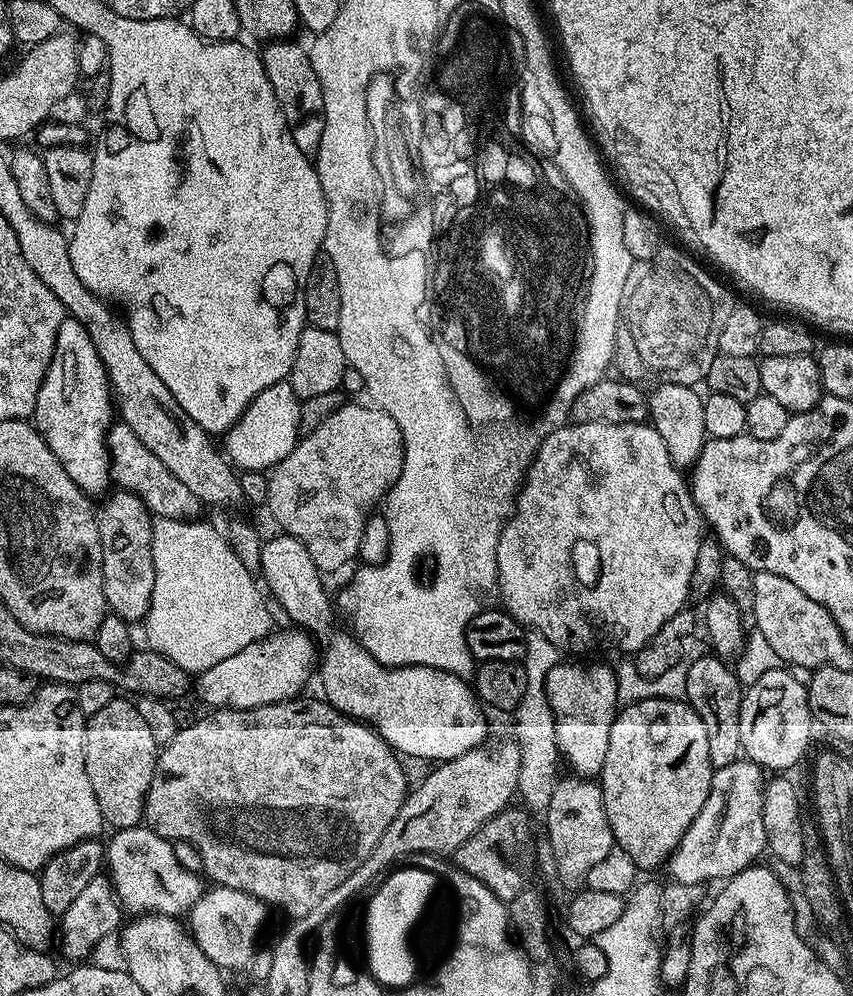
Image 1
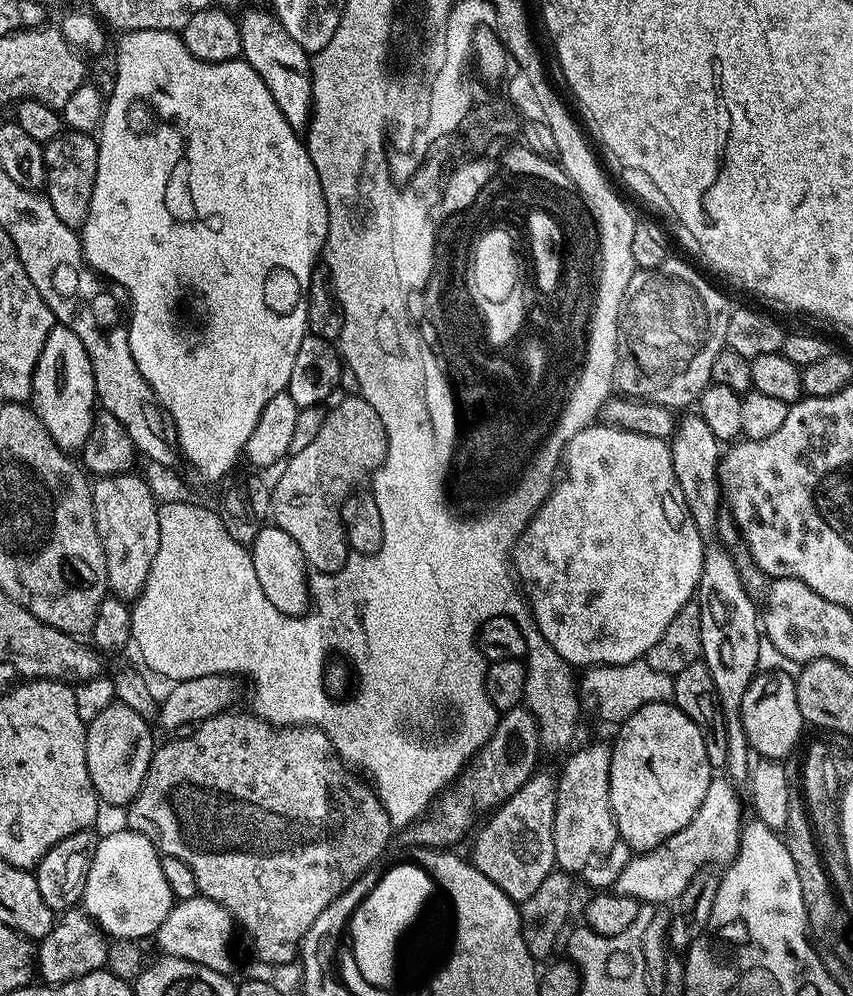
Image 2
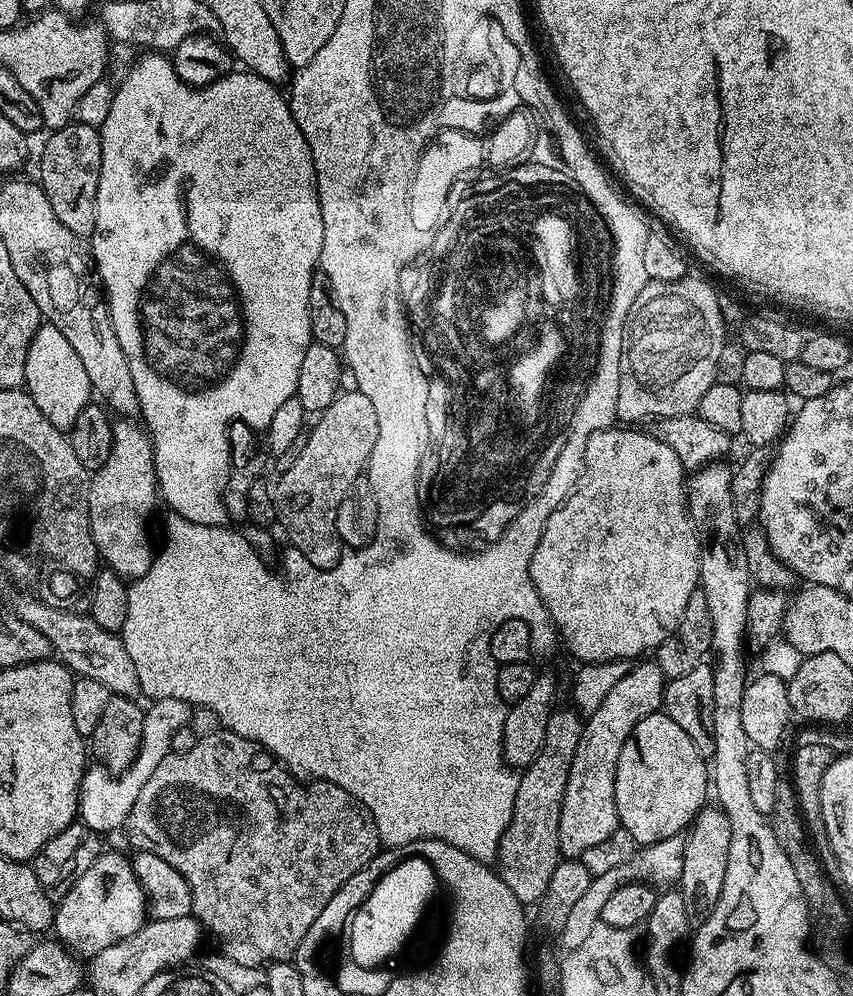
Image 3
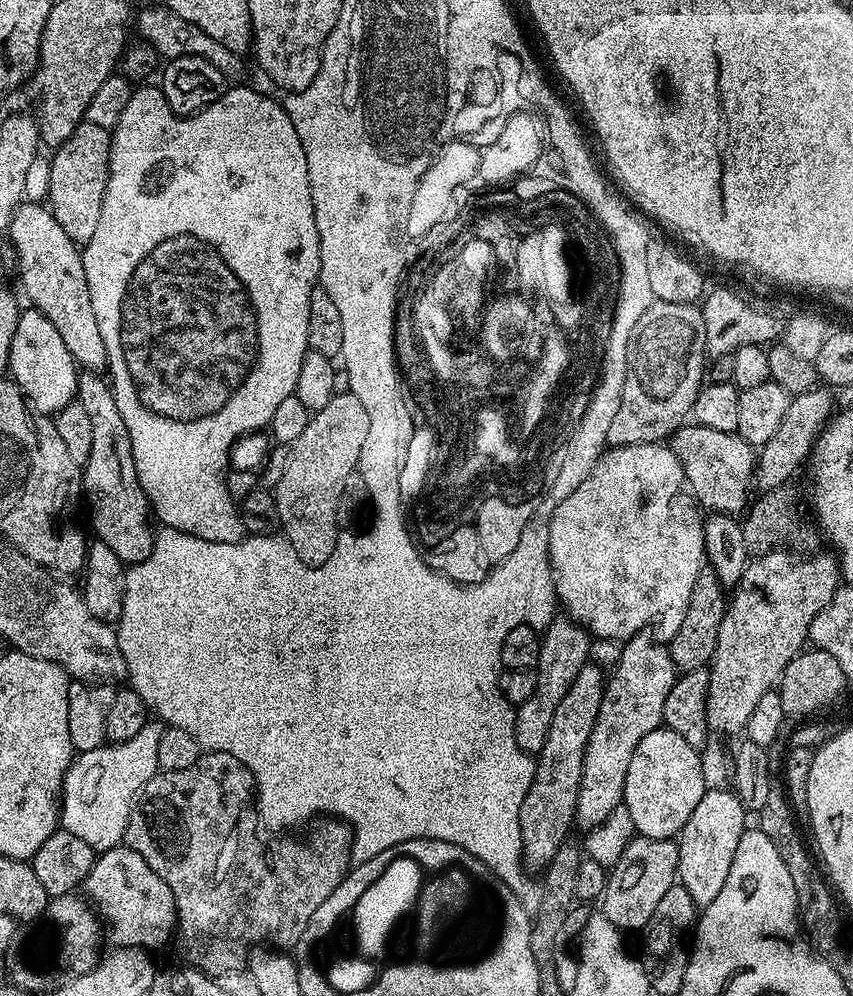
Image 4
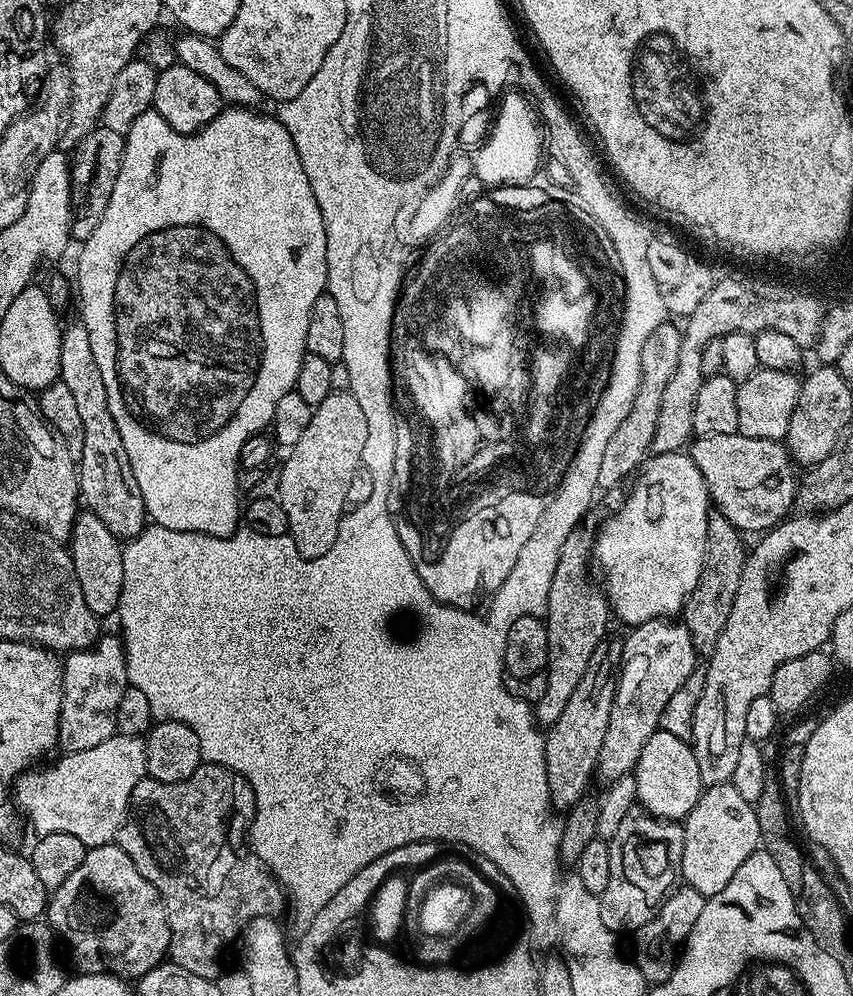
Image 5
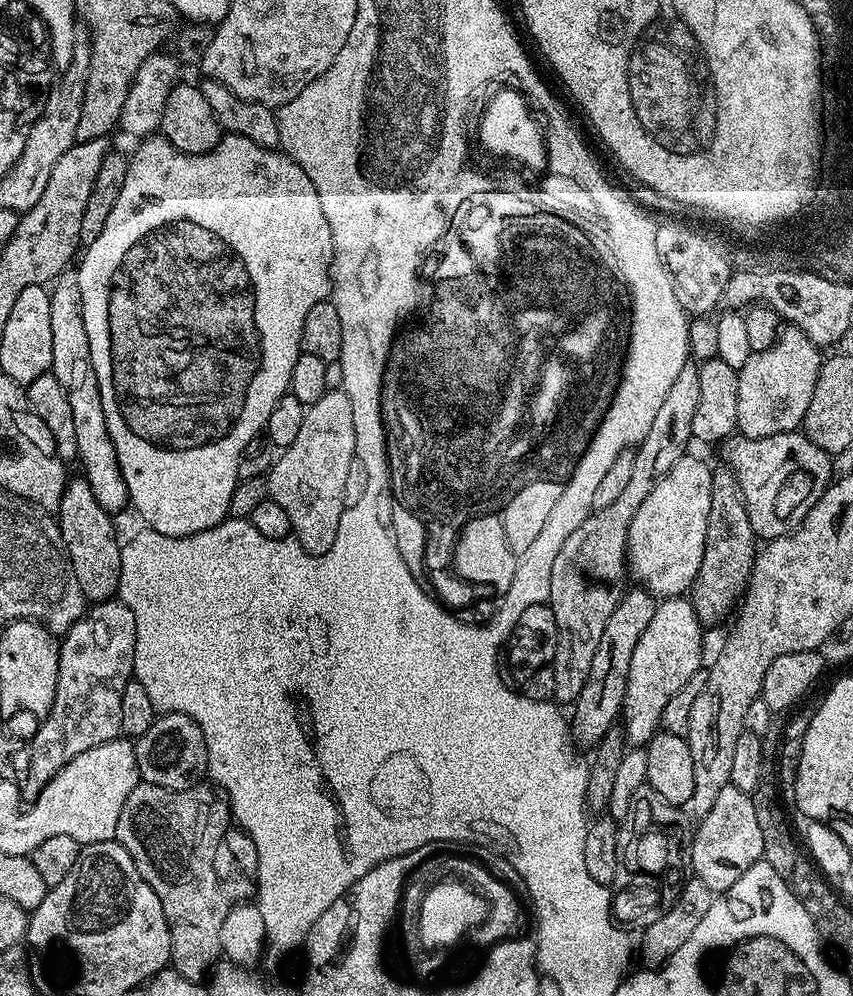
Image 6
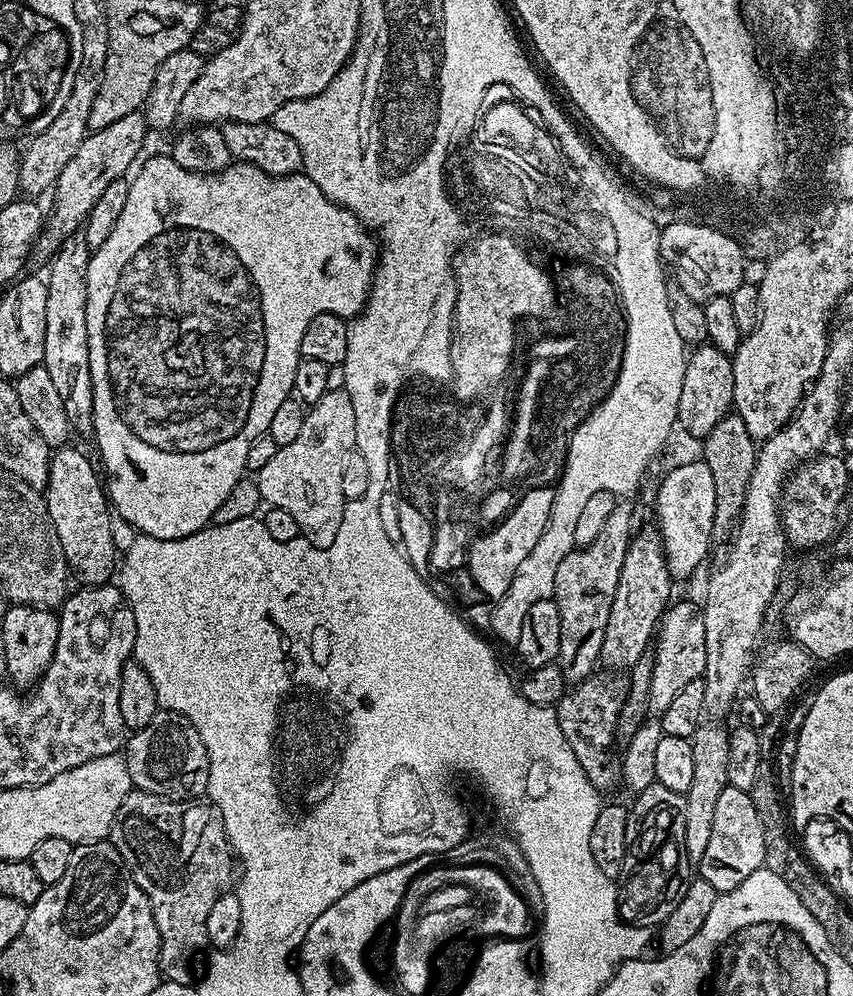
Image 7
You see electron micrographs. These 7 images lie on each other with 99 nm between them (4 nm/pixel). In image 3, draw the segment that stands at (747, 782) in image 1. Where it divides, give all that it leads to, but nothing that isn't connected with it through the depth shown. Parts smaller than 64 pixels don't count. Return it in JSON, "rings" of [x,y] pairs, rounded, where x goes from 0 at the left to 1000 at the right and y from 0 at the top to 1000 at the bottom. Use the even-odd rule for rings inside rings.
{"rings":[[[787,839],[776,845],[767,845],[747,850],[746,856],[729,869],[720,869],[712,878],[701,878],[694,882],[692,891],[682,897],[681,904],[668,913],[668,919],[664,921],[664,930],[652,938],[651,944],[657,953],[669,957],[692,942],[692,934],[699,928],[705,927],[703,919],[706,910],[710,910],[710,905],[720,894],[725,894],[735,888],[762,888],[766,890],[788,890],[794,887],[800,878],[800,861],[802,860],[802,843],[797,839]],[[778,888],[778,889],[774,889]]]}

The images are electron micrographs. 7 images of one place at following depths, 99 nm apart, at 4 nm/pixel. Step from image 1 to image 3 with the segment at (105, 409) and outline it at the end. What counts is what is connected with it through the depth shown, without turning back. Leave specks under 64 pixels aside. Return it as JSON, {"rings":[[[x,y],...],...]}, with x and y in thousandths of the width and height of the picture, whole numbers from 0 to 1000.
{"rings":[[[52,323],[40,335],[40,339],[35,343],[35,351],[30,351],[28,390],[40,400],[40,408],[45,408],[45,412],[49,412],[52,419],[64,430],[72,432],[83,432],[87,424],[91,424],[91,416],[96,416],[96,412],[109,401],[108,385],[104,378],[101,377],[100,369],[96,368],[96,362],[91,360],[87,347],[82,347],[82,343],[77,343],[77,339],[74,337],[73,331],[68,331],[68,327]]]}

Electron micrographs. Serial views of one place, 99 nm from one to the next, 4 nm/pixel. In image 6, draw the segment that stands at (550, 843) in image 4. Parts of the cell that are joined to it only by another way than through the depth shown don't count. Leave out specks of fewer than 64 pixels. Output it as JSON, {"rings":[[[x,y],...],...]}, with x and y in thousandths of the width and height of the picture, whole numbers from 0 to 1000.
{"rings":[[[750,588],[744,589],[737,589],[733,593],[720,616],[715,616],[715,624],[710,624],[710,633],[706,636],[706,645],[701,645],[701,654],[696,656],[696,666],[692,668],[689,687],[682,689],[682,697],[678,697],[669,712],[668,739],[676,748],[702,747],[710,733],[715,733],[728,722],[739,663],[743,661],[743,651],[748,649],[748,643],[756,636],[757,629],[762,629],[762,620],[767,620],[771,605],[770,599],[763,594],[756,594]]]}

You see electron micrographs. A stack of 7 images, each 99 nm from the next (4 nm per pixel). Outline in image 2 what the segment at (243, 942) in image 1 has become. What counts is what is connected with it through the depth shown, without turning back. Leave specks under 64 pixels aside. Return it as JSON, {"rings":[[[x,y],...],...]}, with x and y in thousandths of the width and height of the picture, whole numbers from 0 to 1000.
{"rings":[[[231,898],[222,904],[206,904],[199,918],[195,918],[195,926],[185,930],[181,947],[195,960],[208,960],[215,964],[227,966],[232,970],[242,970],[252,976],[266,977],[267,973],[267,947],[272,944],[274,925],[256,906]]]}

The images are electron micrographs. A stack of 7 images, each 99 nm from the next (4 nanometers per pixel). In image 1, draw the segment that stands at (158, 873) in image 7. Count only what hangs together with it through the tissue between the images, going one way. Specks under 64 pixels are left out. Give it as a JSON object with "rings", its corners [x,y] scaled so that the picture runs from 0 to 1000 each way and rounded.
{"rings":[[[343,701],[332,703],[317,709],[302,709],[293,713],[274,713],[273,711],[256,711],[245,714],[245,719],[236,718],[227,729],[212,731],[198,747],[186,752],[183,760],[183,776],[176,785],[176,793],[169,806],[169,823],[172,830],[183,832],[186,839],[196,843],[210,845],[217,843],[226,847],[229,858],[234,860],[234,870],[238,879],[250,889],[259,892],[284,894],[294,900],[301,900],[315,910],[328,908],[338,922],[358,920],[373,910],[376,902],[382,902],[387,894],[394,893],[402,884],[410,882],[429,861],[443,849],[448,837],[453,837],[453,829],[462,825],[467,813],[474,808],[474,801],[481,794],[474,781],[474,771],[465,756],[435,730],[411,719],[404,719],[396,712],[383,706],[379,701],[356,703]]]}

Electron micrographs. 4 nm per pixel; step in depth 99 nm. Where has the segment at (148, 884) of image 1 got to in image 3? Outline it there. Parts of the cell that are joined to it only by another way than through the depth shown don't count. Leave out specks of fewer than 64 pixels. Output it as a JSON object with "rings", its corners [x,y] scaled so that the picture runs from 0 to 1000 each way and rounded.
{"rings":[[[127,853],[118,854],[106,873],[82,890],[77,899],[69,901],[63,912],[64,943],[95,962],[114,960],[124,950],[150,944],[170,926],[169,895],[157,878],[154,862]]]}

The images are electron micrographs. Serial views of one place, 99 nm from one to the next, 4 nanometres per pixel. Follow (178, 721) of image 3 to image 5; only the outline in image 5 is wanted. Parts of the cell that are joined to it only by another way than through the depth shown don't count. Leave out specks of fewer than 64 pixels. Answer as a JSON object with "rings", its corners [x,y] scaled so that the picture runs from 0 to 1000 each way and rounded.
{"rings":[[[140,737],[124,741],[124,745],[110,749],[106,753],[91,753],[72,758],[72,763],[57,775],[47,779],[47,784],[36,783],[36,778],[22,780],[23,807],[22,810],[33,814],[38,827],[42,830],[43,840],[63,837],[87,837],[87,841],[96,841],[101,849],[130,847],[135,844],[145,818],[150,816],[150,803],[157,797],[157,789],[170,782],[174,770],[171,769],[171,749],[169,739],[142,739]]]}

